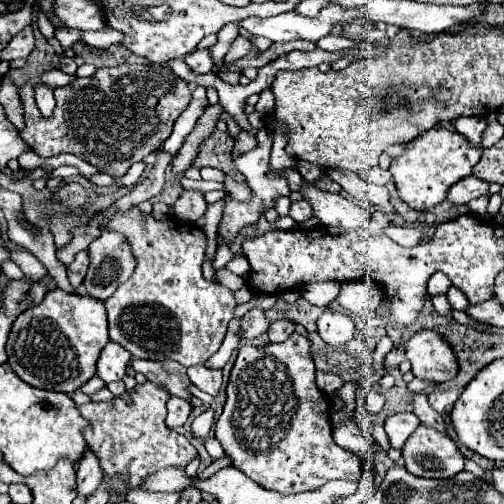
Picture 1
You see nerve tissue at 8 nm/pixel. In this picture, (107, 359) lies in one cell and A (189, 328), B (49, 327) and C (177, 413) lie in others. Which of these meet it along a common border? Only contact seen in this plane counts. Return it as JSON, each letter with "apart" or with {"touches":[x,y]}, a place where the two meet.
{"A":{"touches":[122,348]},"B":{"touches":[97,358]},"C":"apart"}

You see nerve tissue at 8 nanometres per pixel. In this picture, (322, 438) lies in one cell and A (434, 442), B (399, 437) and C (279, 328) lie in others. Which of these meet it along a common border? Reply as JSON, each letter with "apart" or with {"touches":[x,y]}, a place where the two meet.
{"A":"apart","B":"apart","C":{"touches":[284,340]}}

